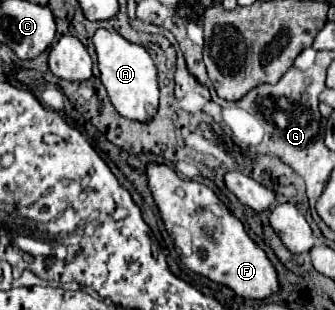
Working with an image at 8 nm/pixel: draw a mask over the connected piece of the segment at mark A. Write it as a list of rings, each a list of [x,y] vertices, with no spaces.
[[[99,29],[93,35],[93,45],[97,51],[101,81],[107,89],[107,95],[115,111],[131,121],[139,123],[151,121],[159,109],[159,87],[157,87],[157,69],[149,53],[141,45],[135,45],[125,37],[121,37],[117,31],[107,31],[107,29]]]

